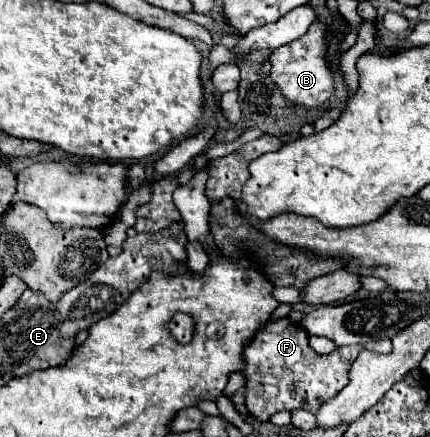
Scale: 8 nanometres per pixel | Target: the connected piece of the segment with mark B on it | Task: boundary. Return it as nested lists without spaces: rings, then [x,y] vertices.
[[[313,22],[309,32],[301,36],[299,40],[285,44],[277,48],[271,54],[271,78],[277,80],[277,86],[283,88],[283,94],[287,100],[307,106],[307,108],[319,108],[323,102],[327,102],[333,94],[333,74],[323,60],[327,52],[327,34],[323,22]]]

